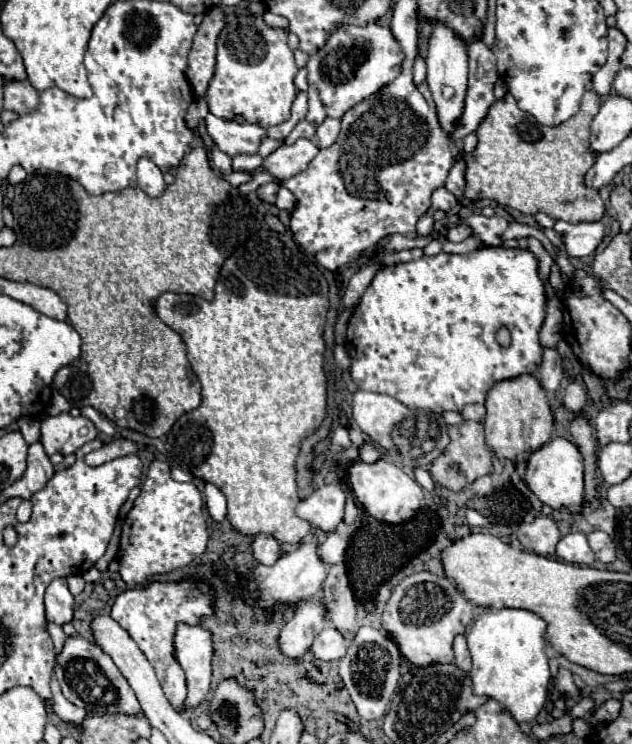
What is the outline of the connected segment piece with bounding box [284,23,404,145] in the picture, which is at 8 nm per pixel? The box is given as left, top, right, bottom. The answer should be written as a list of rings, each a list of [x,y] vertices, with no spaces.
[[[378,23],[334,29],[328,43],[308,59],[308,115],[292,129],[292,133],[284,139],[284,145],[292,145],[300,137],[310,139],[326,117],[342,119],[350,107],[396,79],[400,75],[402,59],[400,45],[396,43],[392,31],[380,27]]]

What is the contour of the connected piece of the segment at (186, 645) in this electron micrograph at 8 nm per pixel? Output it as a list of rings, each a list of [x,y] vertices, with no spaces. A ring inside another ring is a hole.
[[[180,625],[176,629],[174,645],[176,645],[176,659],[186,671],[188,681],[186,707],[196,707],[206,699],[210,691],[212,655],[214,655],[212,633],[204,627]]]

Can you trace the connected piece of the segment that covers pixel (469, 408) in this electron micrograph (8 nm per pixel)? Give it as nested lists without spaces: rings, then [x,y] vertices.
[[[466,405],[460,413],[462,413],[464,421],[482,421],[486,409],[484,409],[484,405]]]

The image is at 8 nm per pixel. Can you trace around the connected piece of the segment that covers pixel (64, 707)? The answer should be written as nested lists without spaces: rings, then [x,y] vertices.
[[[52,677],[50,687],[52,687],[52,695],[54,695],[54,705],[52,705],[52,709],[54,709],[54,713],[56,713],[60,719],[64,719],[66,723],[72,723],[72,721],[78,723],[80,719],[84,719],[84,717],[88,715],[86,709],[76,707],[74,703],[70,703],[70,701],[62,695],[62,691],[60,691],[60,683],[58,683],[56,677]]]

